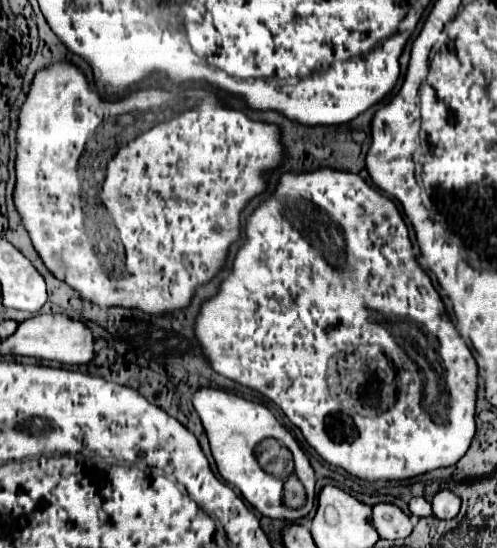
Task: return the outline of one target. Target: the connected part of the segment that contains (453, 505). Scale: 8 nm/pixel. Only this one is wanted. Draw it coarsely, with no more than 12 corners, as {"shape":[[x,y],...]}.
{"shape":[[448,489],[432,499],[438,519],[454,519],[460,511],[460,497]]}

